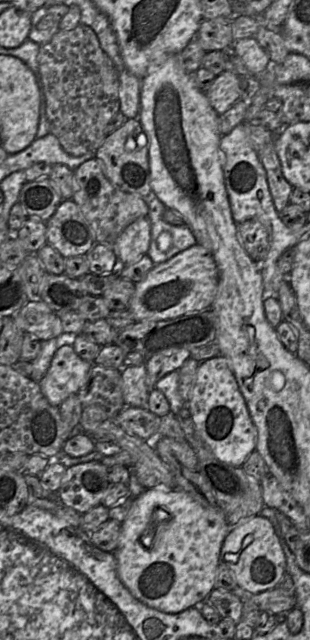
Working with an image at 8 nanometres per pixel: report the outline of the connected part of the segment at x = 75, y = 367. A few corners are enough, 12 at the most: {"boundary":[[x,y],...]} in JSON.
{"boundary":[[57,349],[38,382],[59,407],[84,385],[93,363]]}

